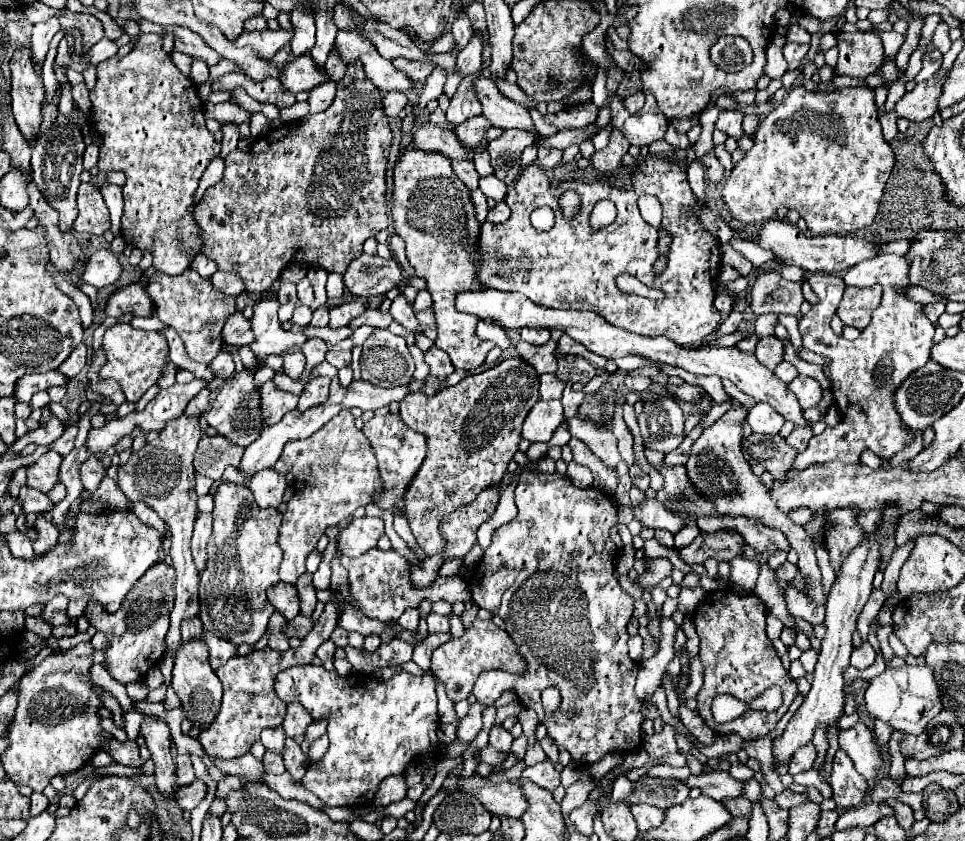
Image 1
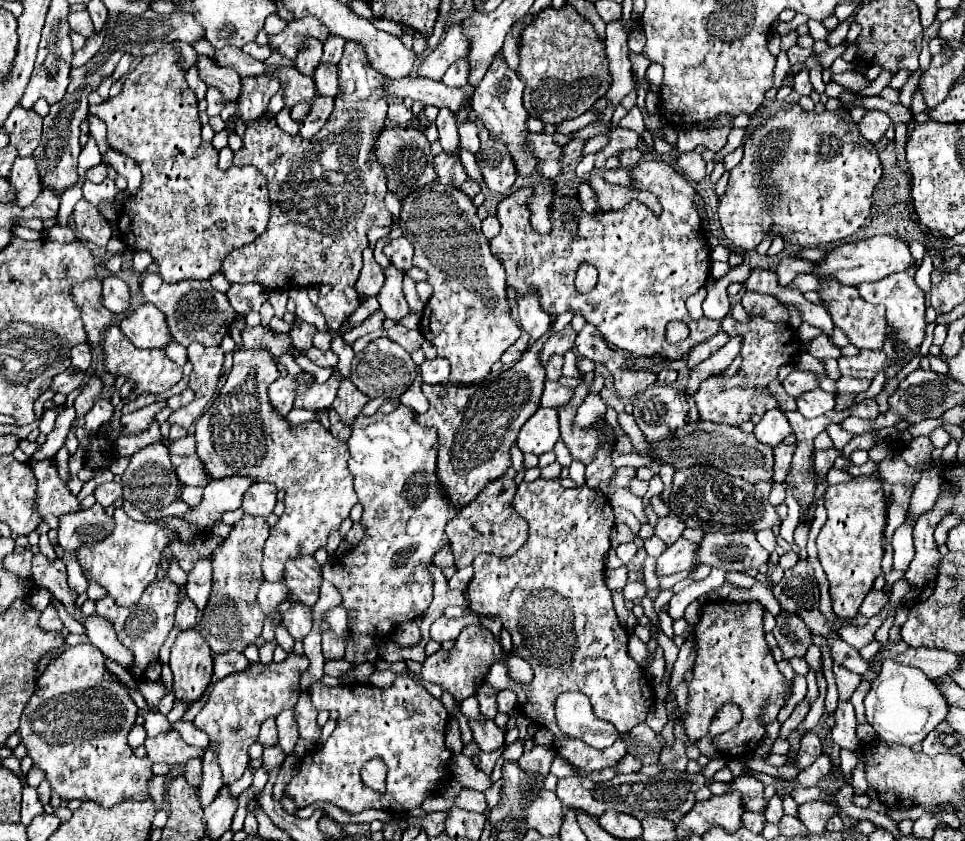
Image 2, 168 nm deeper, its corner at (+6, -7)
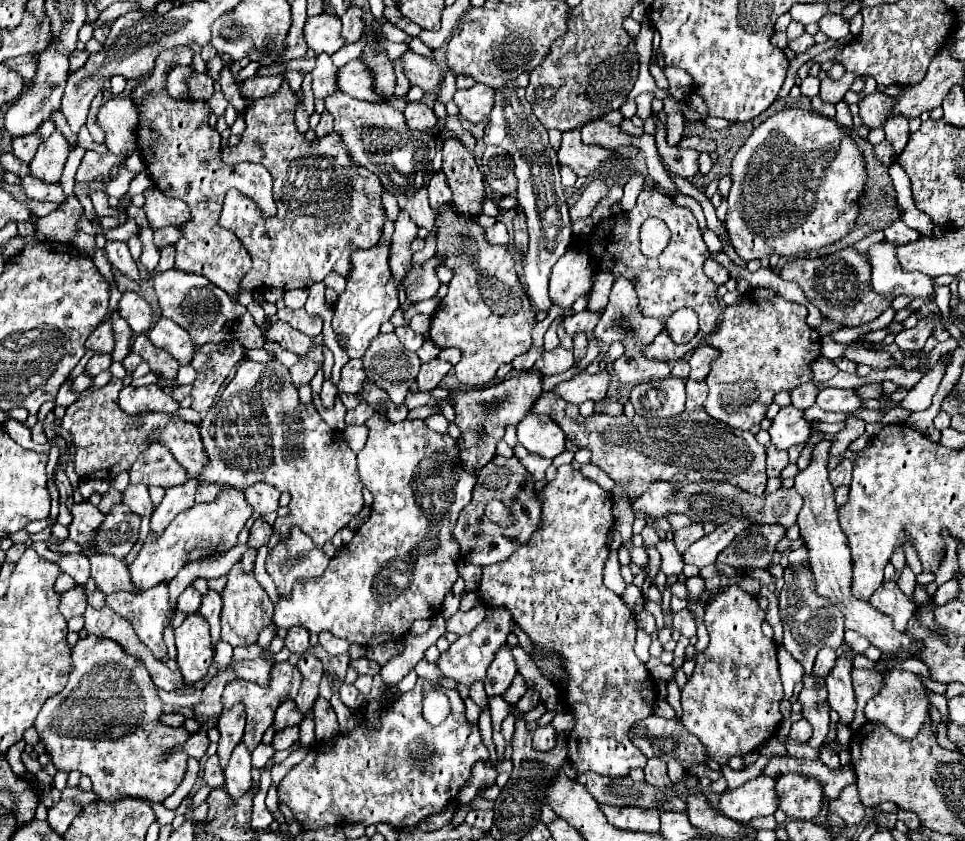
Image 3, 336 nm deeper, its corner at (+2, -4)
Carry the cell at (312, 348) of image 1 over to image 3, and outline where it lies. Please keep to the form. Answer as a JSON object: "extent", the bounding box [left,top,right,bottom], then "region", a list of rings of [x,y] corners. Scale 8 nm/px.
{"extent":[276,309,322,337],"region":[[[298,309],[298,311],[276,311],[276,317],[280,321],[290,323],[294,329],[306,333],[308,337],[316,337],[322,331],[322,317],[320,315],[310,315],[310,313],[306,313],[306,309]]]}

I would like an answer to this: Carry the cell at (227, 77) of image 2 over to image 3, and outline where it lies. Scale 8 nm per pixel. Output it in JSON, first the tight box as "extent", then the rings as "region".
{"extent":[240,75,284,99],"region":[[[276,75],[276,77],[250,77],[240,85],[240,93],[254,99],[266,97],[266,95],[274,95],[280,87],[282,87],[284,77]]]}

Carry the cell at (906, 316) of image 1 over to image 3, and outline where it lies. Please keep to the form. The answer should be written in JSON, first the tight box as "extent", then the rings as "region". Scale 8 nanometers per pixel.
{"extent":[868,241,932,295],"region":[[[880,241],[868,249],[868,261],[872,265],[872,287],[882,295],[932,295],[932,279],[924,273],[904,273],[892,243]]]}

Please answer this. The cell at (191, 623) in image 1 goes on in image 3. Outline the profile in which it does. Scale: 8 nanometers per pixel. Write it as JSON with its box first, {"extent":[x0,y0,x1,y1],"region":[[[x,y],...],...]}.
{"extent":[176,587,202,613],"region":[[[186,587],[184,593],[178,597],[176,609],[184,611],[184,613],[196,613],[200,607],[200,601],[202,601],[202,595],[194,587]]]}

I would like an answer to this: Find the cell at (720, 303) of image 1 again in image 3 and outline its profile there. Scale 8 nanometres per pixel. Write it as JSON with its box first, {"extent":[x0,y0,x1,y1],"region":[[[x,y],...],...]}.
{"extent":[704,259,730,285],"region":[[[708,259],[708,261],[704,263],[704,273],[706,273],[716,285],[724,285],[724,283],[730,279],[726,267],[722,267],[720,263],[716,263],[714,259]]]}

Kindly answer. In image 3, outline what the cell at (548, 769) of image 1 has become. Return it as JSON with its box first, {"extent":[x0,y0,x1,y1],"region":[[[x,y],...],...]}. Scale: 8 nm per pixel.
{"extent":[534,725,556,751],"region":[[[544,725],[534,731],[534,747],[538,751],[550,751],[554,745],[556,745],[556,729],[552,725]]]}

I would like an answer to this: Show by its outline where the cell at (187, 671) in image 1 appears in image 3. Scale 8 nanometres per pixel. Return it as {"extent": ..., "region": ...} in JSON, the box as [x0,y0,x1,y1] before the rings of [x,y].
{"extent":[174,615,214,683],"region":[[[186,615],[184,623],[174,629],[178,665],[186,683],[198,683],[208,673],[210,663],[214,661],[214,645],[210,641],[208,621],[198,615]]]}

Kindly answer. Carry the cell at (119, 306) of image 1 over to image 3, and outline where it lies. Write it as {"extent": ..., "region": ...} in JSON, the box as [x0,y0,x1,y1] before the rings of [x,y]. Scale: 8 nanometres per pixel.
{"extent":[146,317,196,365],"region":[[[160,317],[146,335],[156,347],[168,351],[180,365],[192,363],[196,345],[192,343],[192,337],[188,335],[188,331],[184,331],[180,325],[172,323],[166,317]]]}

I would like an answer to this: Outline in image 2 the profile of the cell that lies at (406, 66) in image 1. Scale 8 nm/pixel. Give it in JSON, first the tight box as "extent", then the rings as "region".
{"extent":[418,24,468,80],"region":[[[452,24],[446,28],[446,34],[438,44],[438,48],[432,50],[418,66],[418,76],[430,80],[442,80],[448,66],[458,58],[466,58],[466,56],[468,56],[468,40],[462,36],[462,26]]]}

